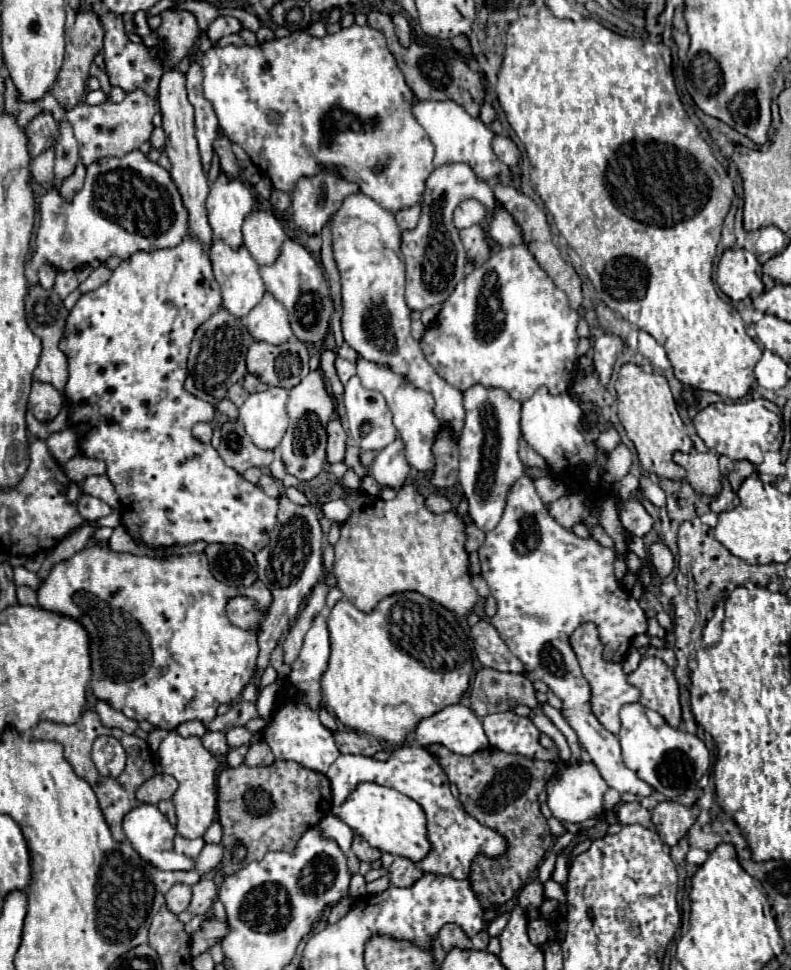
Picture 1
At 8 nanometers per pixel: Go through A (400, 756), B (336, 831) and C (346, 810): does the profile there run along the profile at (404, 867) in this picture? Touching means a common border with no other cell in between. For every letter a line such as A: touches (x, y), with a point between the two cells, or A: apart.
A: touches (421, 868)
B: apart
C: touches (408, 858)

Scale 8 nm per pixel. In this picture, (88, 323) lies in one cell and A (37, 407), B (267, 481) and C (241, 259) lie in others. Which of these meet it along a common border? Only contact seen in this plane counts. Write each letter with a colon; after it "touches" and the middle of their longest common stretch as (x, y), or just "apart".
A: touches (64, 399)
B: touches (265, 492)
C: touches (214, 276)

